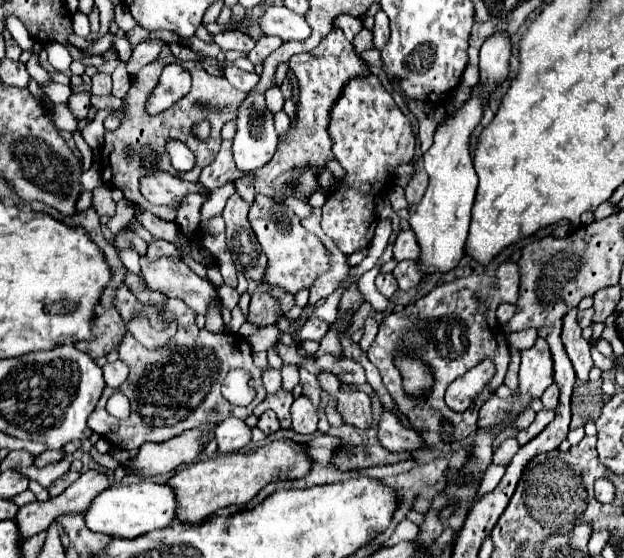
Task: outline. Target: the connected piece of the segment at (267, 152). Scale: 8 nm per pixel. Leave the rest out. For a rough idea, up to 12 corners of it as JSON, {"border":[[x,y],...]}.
{"border":[[264,96],[238,108],[234,160],[240,172],[270,162],[278,146]]}

